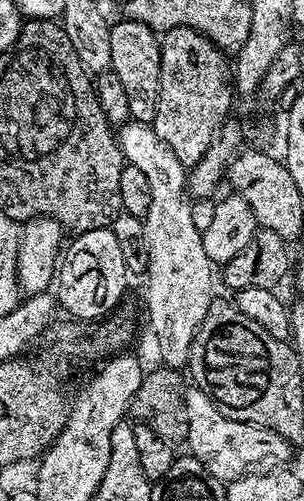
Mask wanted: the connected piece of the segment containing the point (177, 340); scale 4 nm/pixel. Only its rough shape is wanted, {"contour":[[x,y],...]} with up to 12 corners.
{"contour":[[149,124],[117,130],[148,175],[146,313],[181,370],[216,299],[188,169]]}

